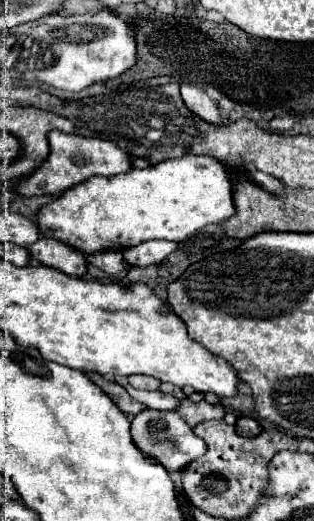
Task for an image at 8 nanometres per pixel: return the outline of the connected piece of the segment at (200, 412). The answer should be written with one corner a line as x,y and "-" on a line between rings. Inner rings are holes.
184,399
182,405
178,407
178,413
182,415
182,419
190,425
196,427
202,421
210,421
210,419
224,419
226,409
224,405
210,405
206,401
200,403
192,403
190,399

